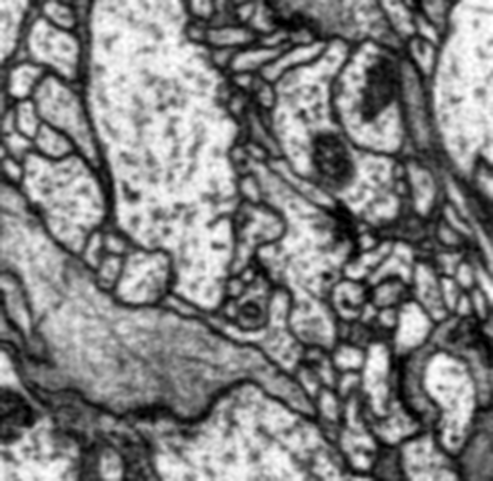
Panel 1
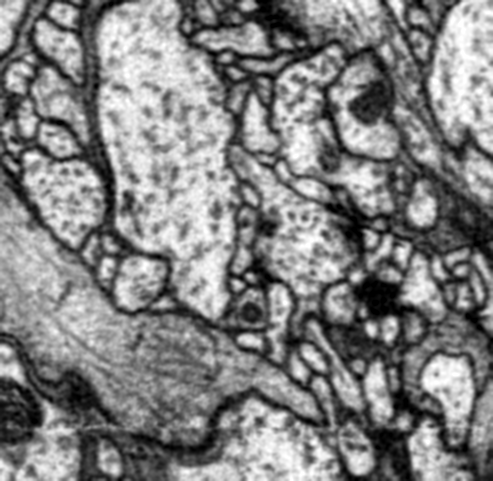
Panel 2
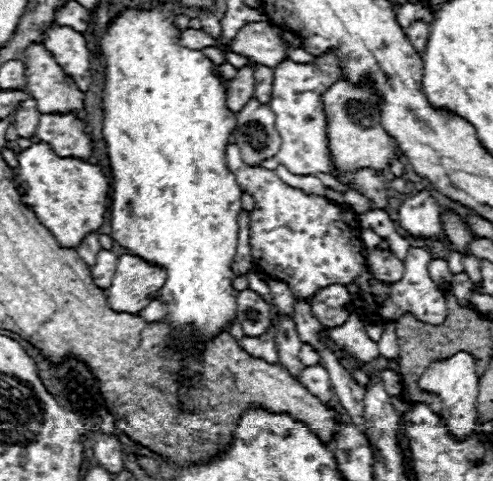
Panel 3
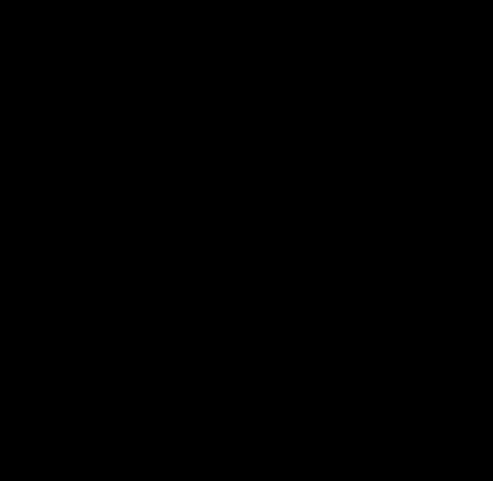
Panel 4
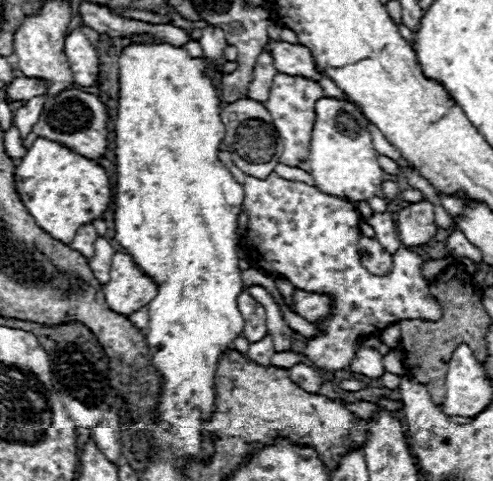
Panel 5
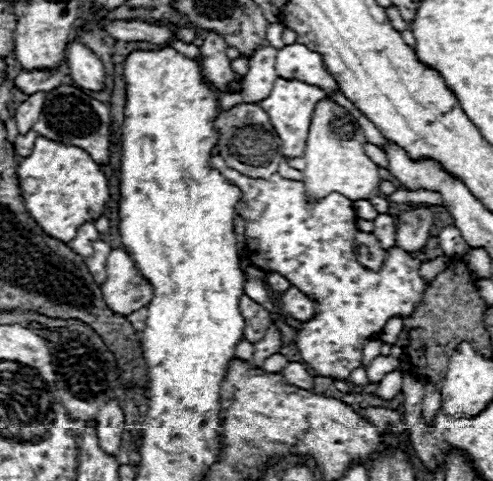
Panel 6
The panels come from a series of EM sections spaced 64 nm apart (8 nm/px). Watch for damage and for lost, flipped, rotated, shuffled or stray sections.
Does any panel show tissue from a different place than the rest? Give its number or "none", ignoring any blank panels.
none

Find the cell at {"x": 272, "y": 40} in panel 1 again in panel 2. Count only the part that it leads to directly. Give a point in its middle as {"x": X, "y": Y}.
{"x": 282, "y": 38}

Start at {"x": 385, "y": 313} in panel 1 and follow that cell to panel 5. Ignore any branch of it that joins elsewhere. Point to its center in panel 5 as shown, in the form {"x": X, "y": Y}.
{"x": 395, "y": 364}

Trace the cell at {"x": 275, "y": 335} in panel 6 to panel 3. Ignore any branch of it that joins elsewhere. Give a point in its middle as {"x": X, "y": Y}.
{"x": 264, "y": 347}

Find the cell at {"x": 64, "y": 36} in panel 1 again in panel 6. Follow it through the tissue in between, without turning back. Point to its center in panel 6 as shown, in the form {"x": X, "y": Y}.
{"x": 89, "y": 74}

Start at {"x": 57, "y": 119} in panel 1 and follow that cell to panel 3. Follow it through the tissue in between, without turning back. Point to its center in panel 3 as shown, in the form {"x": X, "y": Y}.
{"x": 56, "y": 92}

